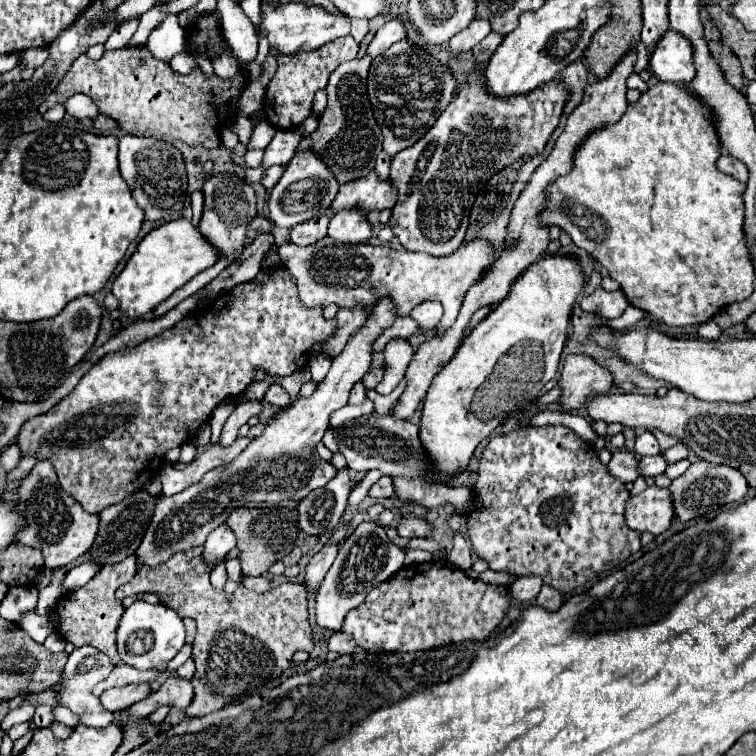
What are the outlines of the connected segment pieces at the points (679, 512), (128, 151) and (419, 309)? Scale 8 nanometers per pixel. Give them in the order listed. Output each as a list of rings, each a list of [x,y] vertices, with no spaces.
[[[695,462],[687,468],[685,474],[681,474],[679,478],[675,478],[669,486],[671,490],[671,498],[673,498],[673,504],[675,504],[675,516],[677,520],[681,522],[689,522],[693,518],[699,518],[699,516],[707,516],[707,514],[713,514],[717,510],[721,510],[723,506],[729,506],[733,502],[739,502],[745,498],[749,486],[747,482],[743,480],[741,472],[729,468],[729,466],[717,466],[717,464],[709,464],[709,462]]]
[[[125,134],[119,140],[119,168],[133,192],[133,198],[145,210],[145,220],[169,222],[181,216],[187,196],[187,172],[183,156],[173,144],[157,138]]]
[[[423,302],[419,306],[415,306],[409,314],[421,328],[425,330],[435,330],[441,316],[443,316],[443,308],[439,302]]]

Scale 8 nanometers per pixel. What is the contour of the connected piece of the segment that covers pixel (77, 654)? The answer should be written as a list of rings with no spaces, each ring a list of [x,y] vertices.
[[[83,646],[83,648],[75,648],[75,652],[69,656],[67,664],[65,664],[65,672],[63,672],[63,686],[57,690],[59,692],[59,704],[65,708],[71,708],[81,724],[85,726],[107,726],[115,720],[115,716],[111,712],[107,712],[103,708],[103,704],[99,702],[99,698],[91,696],[91,680],[101,680],[101,672],[113,672],[113,662],[107,654],[97,652],[93,646]]]

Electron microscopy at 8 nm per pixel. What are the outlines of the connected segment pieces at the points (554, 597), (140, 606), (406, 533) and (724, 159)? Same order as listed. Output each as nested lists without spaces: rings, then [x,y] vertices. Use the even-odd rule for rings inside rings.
[[[545,584],[545,586],[541,588],[541,592],[539,592],[539,596],[537,596],[535,600],[537,600],[537,604],[539,604],[541,608],[555,612],[555,610],[559,610],[561,604],[563,604],[563,594],[557,592],[557,588]]]
[[[135,602],[125,608],[125,614],[117,628],[117,648],[119,658],[139,670],[159,670],[165,672],[169,660],[183,648],[185,644],[185,626],[181,616],[165,604],[149,604]]]
[[[401,516],[395,524],[397,534],[401,538],[423,538],[427,536],[427,532],[431,530],[431,524],[423,518],[415,518],[415,516]]]
[[[729,154],[719,156],[719,160],[717,160],[717,168],[719,168],[721,172],[725,172],[725,174],[737,178],[737,180],[741,180],[741,182],[747,182],[749,170],[745,168],[745,164],[743,164],[741,160],[737,160],[737,158],[729,156]]]

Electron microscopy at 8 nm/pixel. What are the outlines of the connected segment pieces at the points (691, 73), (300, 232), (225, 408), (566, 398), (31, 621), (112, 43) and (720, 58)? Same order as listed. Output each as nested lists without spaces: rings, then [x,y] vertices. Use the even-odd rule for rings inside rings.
[[[667,30],[651,56],[649,72],[661,82],[689,84],[697,74],[689,38],[675,30]]]
[[[313,216],[311,220],[307,220],[303,224],[297,224],[291,230],[289,242],[297,244],[297,246],[315,244],[317,240],[321,240],[321,238],[327,236],[327,224],[329,224],[329,218],[327,216]]]
[[[225,400],[225,402],[221,402],[221,404],[215,408],[215,412],[213,412],[211,420],[209,420],[209,426],[211,426],[211,444],[219,444],[223,424],[225,424],[227,416],[233,412],[233,408],[235,408],[233,400]]]
[[[569,354],[563,362],[559,384],[563,386],[561,404],[565,408],[579,408],[587,398],[609,392],[613,388],[613,374],[587,354]]]
[[[27,612],[23,616],[23,620],[19,622],[19,626],[37,642],[37,644],[43,644],[45,638],[49,636],[51,628],[49,628],[49,618],[39,618],[37,614],[33,612]]]
[[[137,20],[125,22],[123,26],[119,26],[119,28],[111,34],[111,38],[105,42],[105,48],[107,48],[107,50],[111,50],[111,48],[121,48],[121,46],[127,46],[127,44],[129,44],[129,40],[133,38],[135,30],[137,30]]]
[[[709,42],[709,50],[711,50],[711,54],[713,54],[713,60],[715,60],[715,62],[719,64],[719,68],[723,70],[725,80],[727,80],[733,88],[741,90],[743,84],[745,84],[745,80],[743,80],[741,64],[739,64],[739,60],[733,56],[733,52],[729,52],[727,48],[721,48],[721,44],[717,44],[717,42]]]

